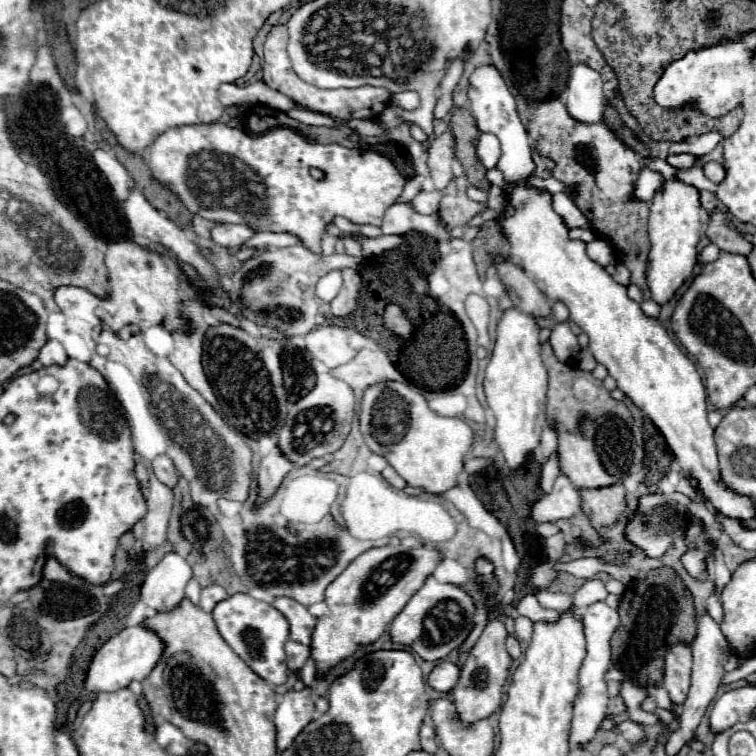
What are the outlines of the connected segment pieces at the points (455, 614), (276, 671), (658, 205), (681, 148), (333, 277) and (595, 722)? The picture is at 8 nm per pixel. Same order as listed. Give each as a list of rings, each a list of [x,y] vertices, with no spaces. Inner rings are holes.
[[[428,577],[428,581],[412,595],[408,605],[394,617],[386,633],[394,643],[410,647],[410,651],[420,655],[424,661],[438,661],[458,649],[468,637],[472,631],[474,611],[476,609],[470,595],[458,585],[438,583],[434,577]]]
[[[236,593],[228,597],[228,601],[220,601],[220,605],[216,605],[212,615],[224,641],[256,675],[260,675],[270,685],[286,683],[288,665],[286,665],[284,645],[290,639],[290,631],[288,631],[286,617],[278,609],[246,593]],[[250,649],[256,649],[256,651],[250,651]]]
[[[664,181],[662,189],[658,189],[656,197],[650,201],[648,235],[652,243],[646,267],[648,289],[656,303],[666,305],[674,297],[674,293],[684,285],[684,281],[692,275],[692,269],[696,265],[696,245],[702,235],[698,191],[680,181]]]
[[[704,133],[700,137],[692,137],[688,141],[680,141],[680,143],[672,143],[669,148],[669,155],[689,153],[692,155],[706,155],[710,153],[718,143],[722,141],[722,137],[718,133]]]
[[[334,269],[330,271],[328,275],[324,275],[318,285],[316,285],[316,295],[322,299],[322,301],[330,301],[332,297],[336,297],[336,293],[340,291],[342,287],[342,271]]]
[[[604,601],[592,603],[590,607],[586,607],[584,617],[582,617],[582,625],[584,625],[584,635],[586,635],[586,659],[580,667],[580,691],[574,703],[574,717],[572,717],[572,729],[570,729],[570,741],[574,745],[584,745],[588,743],[594,733],[598,731],[602,719],[606,717],[606,707],[608,707],[608,691],[606,691],[606,681],[604,681],[604,673],[610,665],[610,639],[612,633],[618,629],[620,621],[618,621],[618,611],[608,607]]]

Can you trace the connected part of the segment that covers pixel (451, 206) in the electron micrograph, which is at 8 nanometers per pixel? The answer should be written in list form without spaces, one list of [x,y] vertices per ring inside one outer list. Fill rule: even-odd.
[[[456,177],[450,181],[450,185],[444,189],[444,197],[440,201],[440,219],[446,227],[456,227],[466,223],[472,215],[484,211],[486,207],[482,203],[472,201],[466,195],[466,189],[470,187],[470,181],[464,177]]]

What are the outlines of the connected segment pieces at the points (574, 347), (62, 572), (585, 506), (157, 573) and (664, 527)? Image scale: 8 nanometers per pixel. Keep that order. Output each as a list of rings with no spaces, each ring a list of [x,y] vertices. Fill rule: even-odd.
[[[562,321],[562,323],[556,323],[554,325],[552,335],[550,335],[550,345],[552,345],[554,355],[558,357],[560,363],[566,363],[568,359],[574,359],[578,355],[578,351],[580,351],[578,339],[570,331],[568,321]]]
[[[56,557],[46,559],[46,565],[42,569],[42,577],[48,581],[56,581],[56,583],[72,583],[72,573],[66,567],[62,567],[56,561]]]
[[[610,485],[608,489],[586,489],[582,493],[582,511],[598,527],[616,525],[626,509],[624,485]]]
[[[168,553],[144,579],[140,599],[154,611],[172,609],[184,599],[184,587],[192,577],[192,569],[178,553]]]
[[[672,493],[670,497],[666,495],[646,495],[640,499],[640,507],[636,511],[636,517],[626,525],[628,539],[636,543],[640,549],[646,551],[648,557],[660,557],[666,553],[670,545],[676,545],[682,541],[684,535],[684,515],[688,511],[690,499],[682,493]]]

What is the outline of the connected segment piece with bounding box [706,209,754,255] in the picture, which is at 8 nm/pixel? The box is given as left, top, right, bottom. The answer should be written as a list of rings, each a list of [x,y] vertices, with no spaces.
[[[714,209],[708,217],[708,227],[706,227],[706,237],[718,245],[722,251],[728,253],[738,253],[738,255],[750,255],[752,243],[746,241],[726,219],[726,213],[722,209]]]

